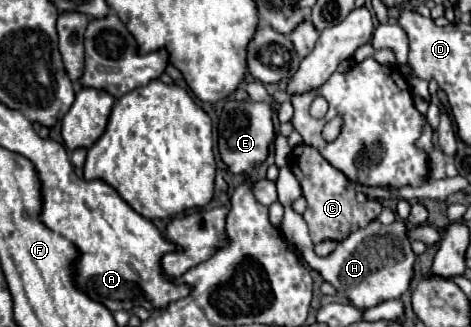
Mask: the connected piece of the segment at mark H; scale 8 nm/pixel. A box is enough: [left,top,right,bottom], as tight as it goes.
[275,166,415,310]

